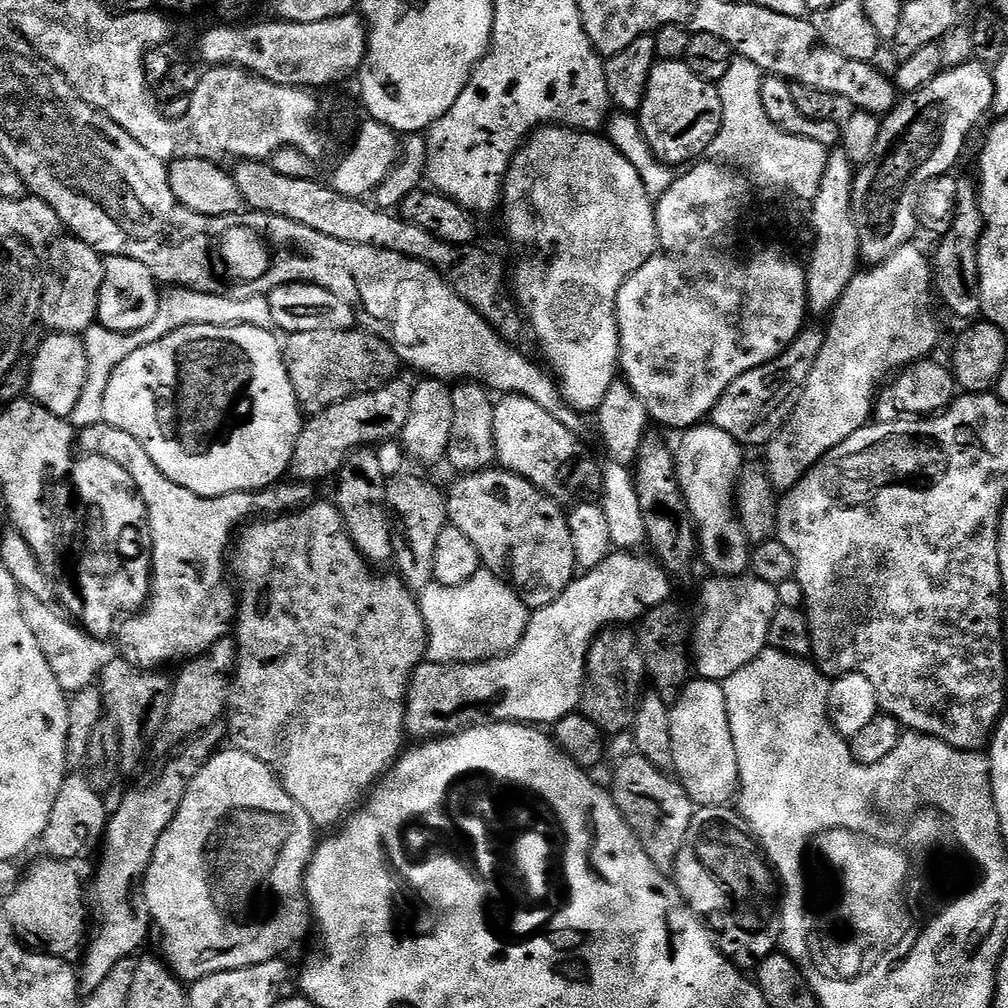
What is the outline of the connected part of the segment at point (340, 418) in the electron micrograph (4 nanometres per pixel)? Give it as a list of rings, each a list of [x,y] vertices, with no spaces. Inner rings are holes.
[[[398,374],[382,388],[346,398],[305,419],[304,429],[298,434],[298,442],[290,458],[287,475],[293,481],[316,486],[319,480],[328,480],[331,476],[333,479],[346,458],[357,448],[395,441],[410,418],[410,402],[414,402],[414,390],[418,383],[415,375],[404,375]]]

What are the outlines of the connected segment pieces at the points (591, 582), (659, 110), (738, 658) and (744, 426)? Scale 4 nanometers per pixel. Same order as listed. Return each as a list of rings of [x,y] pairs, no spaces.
[[[616,550],[613,551],[611,556],[606,558],[606,562],[581,571],[576,579],[570,582],[570,586],[566,586],[566,590],[562,590],[562,594],[558,594],[558,598],[554,602],[550,602],[550,606],[535,609],[529,615],[528,625],[518,642],[518,646],[513,652],[508,652],[505,656],[496,656],[493,660],[481,660],[478,664],[433,664],[431,662],[425,662],[418,665],[412,675],[412,681],[408,684],[408,705],[406,706],[406,718],[404,719],[407,735],[409,737],[417,736],[415,738],[417,741],[427,742],[441,736],[453,736],[456,732],[463,732],[465,728],[475,728],[476,725],[485,722],[507,722],[510,724],[526,724],[529,726],[555,726],[562,718],[566,718],[572,712],[577,711],[581,707],[584,699],[584,681],[588,679],[588,655],[590,654],[590,646],[596,641],[597,636],[606,628],[628,626],[633,622],[639,621],[651,608],[663,604],[665,600],[673,595],[673,581],[670,579],[668,573],[664,571],[664,567],[661,566],[659,560],[653,558],[651,555],[648,555],[649,557],[639,555],[642,554],[636,550]]]
[[[657,59],[650,70],[650,82],[638,119],[650,150],[661,163],[691,165],[707,153],[722,126],[720,89],[713,81],[698,78],[683,60]]]
[[[751,574],[711,577],[700,588],[700,613],[694,616],[690,659],[701,680],[723,682],[754,662],[768,647],[770,618],[778,607],[775,584],[757,580]]]
[[[805,326],[800,329],[794,342],[778,358],[742,374],[742,378],[734,378],[730,386],[726,386],[726,394],[718,398],[712,408],[710,423],[720,430],[726,430],[736,439],[737,444],[756,448],[766,446],[779,434],[782,426],[794,414],[794,406],[798,406],[798,398],[802,398],[802,390],[810,378],[810,370],[814,370],[814,362],[818,362],[818,354],[822,354],[825,329]]]

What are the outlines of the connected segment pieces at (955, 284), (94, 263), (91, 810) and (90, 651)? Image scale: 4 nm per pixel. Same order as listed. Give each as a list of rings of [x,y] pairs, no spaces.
[[[963,178],[957,179],[958,206],[954,214],[954,226],[946,235],[939,237],[934,256],[934,288],[938,300],[945,304],[964,322],[980,316],[980,279],[978,278],[978,246],[984,233],[984,215],[980,209],[978,188]]]
[[[75,238],[57,240],[50,249],[50,256],[53,261],[56,259],[56,268],[64,275],[64,281],[61,284],[45,283],[39,323],[45,324],[43,327],[49,333],[82,334],[98,320],[98,302],[102,294],[105,257],[86,242]]]
[[[84,774],[65,775],[62,786],[58,790],[58,798],[54,798],[54,810],[50,810],[50,822],[46,822],[46,830],[42,837],[42,845],[49,857],[53,860],[67,860],[69,862],[80,862],[83,856],[88,856],[101,847],[104,831],[108,829],[108,818],[110,808],[104,805],[105,797],[99,792],[91,779]]]
[[[32,592],[21,595],[22,614],[34,630],[34,638],[38,638],[38,646],[42,646],[42,654],[46,654],[46,662],[50,662],[50,670],[54,670],[54,678],[66,694],[86,690],[99,681],[104,670],[106,655],[99,639],[84,631],[79,623],[73,622],[59,607],[42,602],[42,598],[34,598]]]

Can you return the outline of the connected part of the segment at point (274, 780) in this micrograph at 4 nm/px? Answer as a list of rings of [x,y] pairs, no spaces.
[[[235,746],[225,747],[223,750],[217,750],[216,753],[207,760],[202,766],[202,770],[198,770],[198,774],[194,778],[194,782],[190,782],[190,790],[186,790],[186,798],[182,798],[182,806],[178,806],[178,814],[174,814],[174,822],[170,822],[170,826],[166,826],[166,834],[162,834],[162,838],[158,838],[158,846],[154,850],[154,858],[150,862],[150,866],[146,870],[146,878],[144,879],[144,897],[146,898],[146,906],[148,912],[152,916],[152,923],[164,935],[164,953],[163,959],[166,961],[169,968],[180,977],[184,982],[195,982],[201,980],[204,976],[210,974],[218,974],[219,972],[229,972],[230,970],[238,970],[246,966],[254,966],[262,962],[270,962],[271,960],[279,960],[295,946],[299,940],[304,940],[308,936],[308,931],[313,931],[314,928],[314,909],[311,902],[308,901],[308,865],[312,863],[312,853],[316,850],[318,843],[318,829],[315,822],[310,818],[310,814],[306,814],[306,810],[298,804],[294,798],[290,798],[290,794],[284,789],[275,772],[264,764],[258,758],[254,758],[250,754],[246,754],[242,750],[238,750]]]

